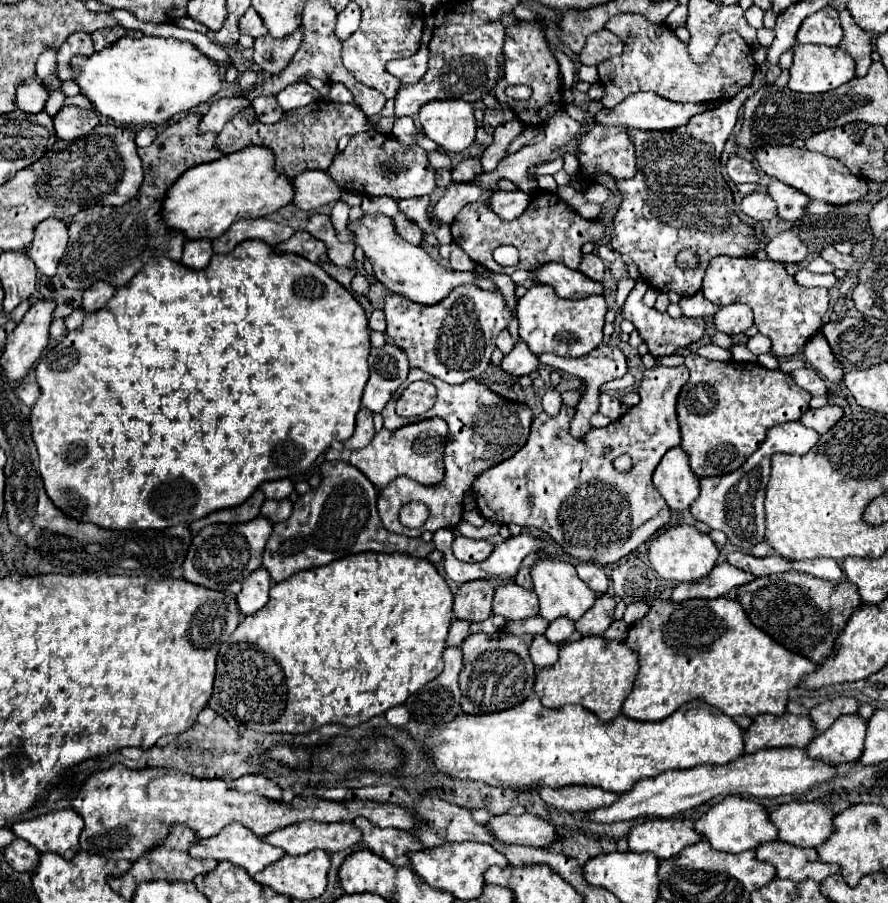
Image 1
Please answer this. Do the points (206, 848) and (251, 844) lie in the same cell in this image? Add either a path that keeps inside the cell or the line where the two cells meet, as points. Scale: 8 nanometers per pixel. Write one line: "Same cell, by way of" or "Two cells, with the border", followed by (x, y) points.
Same cell, by way of (215, 853)

